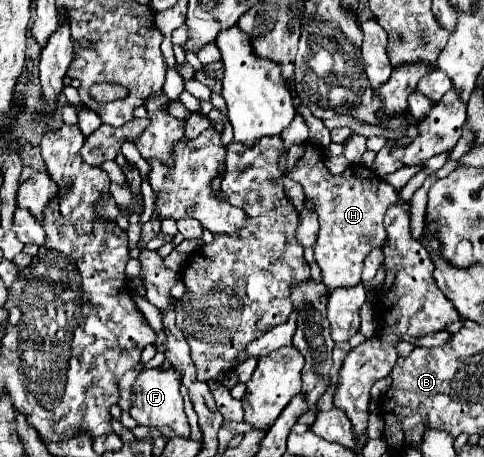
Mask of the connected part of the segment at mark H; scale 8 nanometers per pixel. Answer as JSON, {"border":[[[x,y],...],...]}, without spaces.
{"border":[[[311,141],[289,147],[285,175],[303,187],[307,201],[313,203],[313,211],[319,217],[315,259],[321,267],[325,287],[337,289],[361,283],[365,255],[369,255],[373,247],[383,245],[387,237],[383,233],[383,217],[387,207],[397,203],[399,191],[381,177],[377,179],[375,173],[363,165],[351,165],[341,175],[329,173],[325,167],[325,149]]]}

